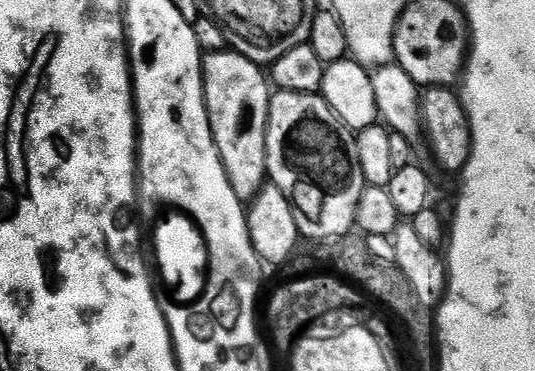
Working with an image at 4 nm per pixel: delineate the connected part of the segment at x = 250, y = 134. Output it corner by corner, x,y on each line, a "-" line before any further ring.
233,50
208,52
202,57
202,85
212,138
216,142
216,150
220,150
228,182
232,182
232,190
236,190
243,202
249,202
268,180
266,127
272,88
267,73

